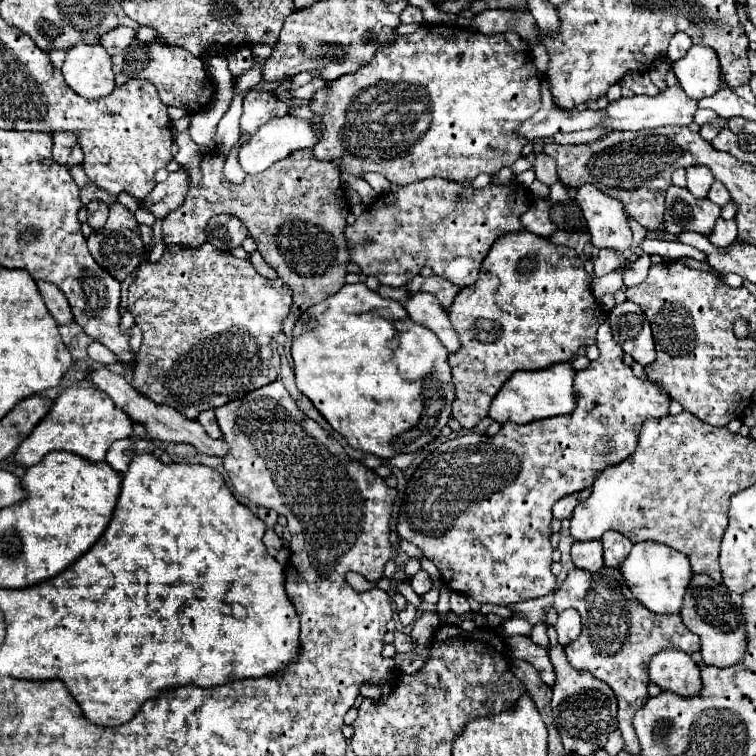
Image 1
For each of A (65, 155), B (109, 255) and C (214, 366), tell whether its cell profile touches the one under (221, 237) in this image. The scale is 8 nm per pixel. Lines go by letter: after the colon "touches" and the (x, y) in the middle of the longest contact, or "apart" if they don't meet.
A: apart
B: apart
C: touches (217, 247)

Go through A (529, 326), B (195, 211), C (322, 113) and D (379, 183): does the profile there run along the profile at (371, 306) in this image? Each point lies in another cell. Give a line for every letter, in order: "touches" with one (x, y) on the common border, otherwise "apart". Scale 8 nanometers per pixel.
A: touches (452, 382)
B: touches (313, 305)
C: apart
D: apart

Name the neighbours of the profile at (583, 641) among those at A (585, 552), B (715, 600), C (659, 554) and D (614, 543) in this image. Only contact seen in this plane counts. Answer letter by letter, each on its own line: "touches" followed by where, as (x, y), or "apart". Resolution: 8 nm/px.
A: touches (588, 569)
B: touches (691, 631)
C: touches (641, 601)
D: touches (611, 566)

